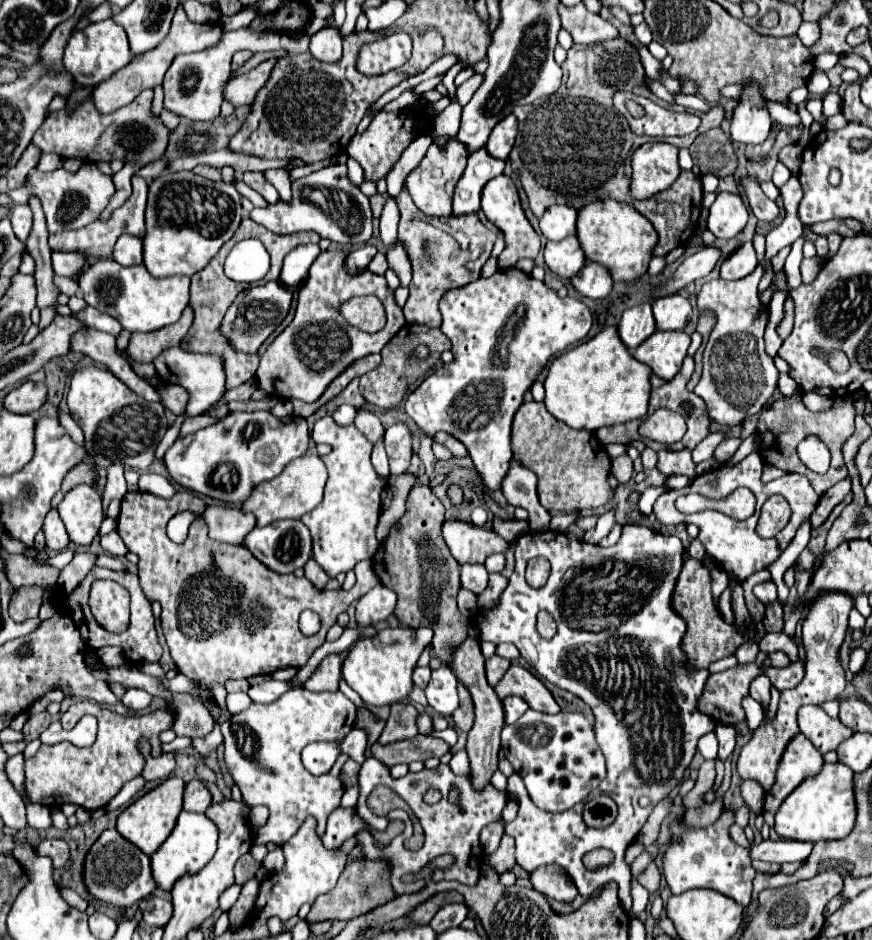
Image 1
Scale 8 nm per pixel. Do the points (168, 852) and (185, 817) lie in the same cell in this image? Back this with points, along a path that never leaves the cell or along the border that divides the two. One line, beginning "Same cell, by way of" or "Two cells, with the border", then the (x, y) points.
Same cell, by way of (187, 838)

